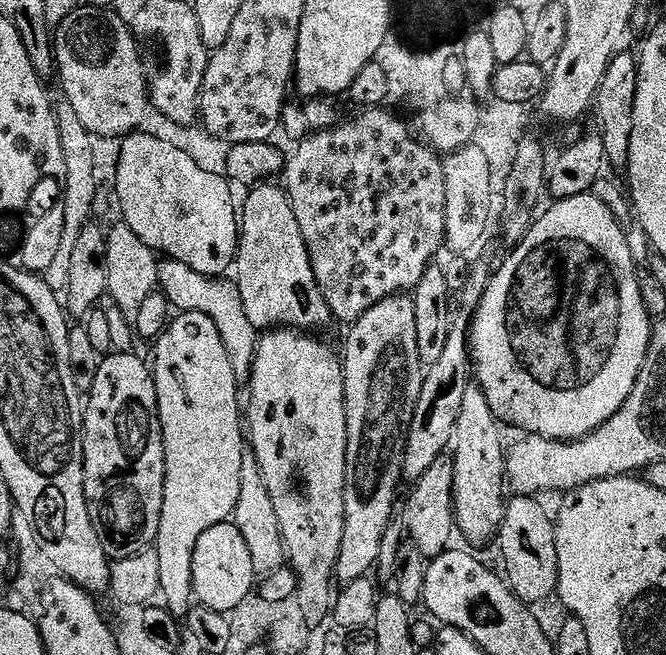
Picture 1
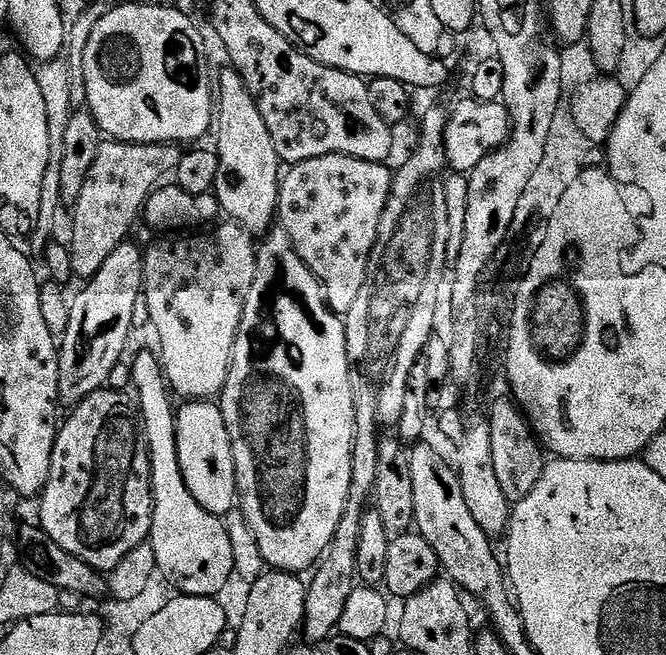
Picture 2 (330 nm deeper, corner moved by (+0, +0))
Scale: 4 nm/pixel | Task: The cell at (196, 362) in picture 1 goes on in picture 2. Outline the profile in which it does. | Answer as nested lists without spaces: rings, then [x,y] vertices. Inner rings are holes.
[[[193,400],[185,403],[176,413],[176,437],[178,438],[178,462],[182,466],[182,478],[194,494],[194,502],[210,514],[224,518],[238,504],[236,471],[230,434],[222,418],[219,403]]]

